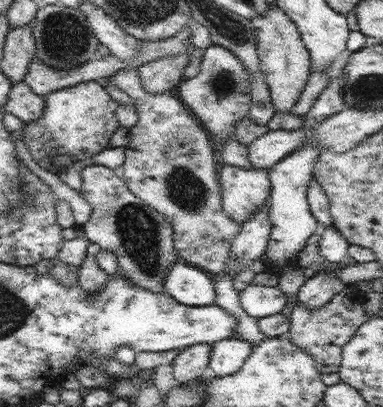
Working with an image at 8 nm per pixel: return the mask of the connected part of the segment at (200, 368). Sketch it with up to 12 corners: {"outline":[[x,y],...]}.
{"outline":[[212,344],[178,351],[172,362],[181,383],[208,374]]}

